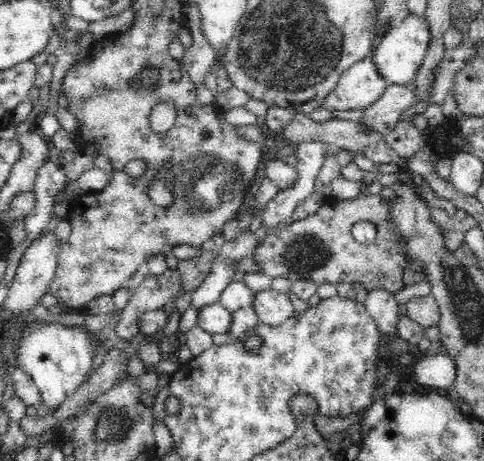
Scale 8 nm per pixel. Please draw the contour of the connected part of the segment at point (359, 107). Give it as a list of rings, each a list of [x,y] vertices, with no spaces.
[[[370,52],[364,60],[352,64],[337,82],[337,87],[324,99],[312,104],[323,110],[365,112],[384,94],[388,82],[378,74]]]

